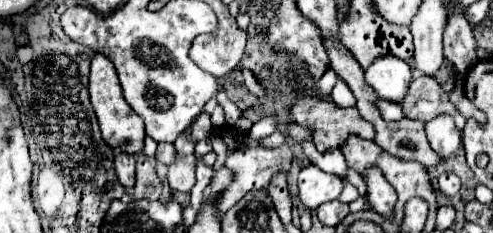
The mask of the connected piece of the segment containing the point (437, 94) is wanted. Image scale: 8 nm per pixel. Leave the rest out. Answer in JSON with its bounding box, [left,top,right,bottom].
[400,77,466,131]

